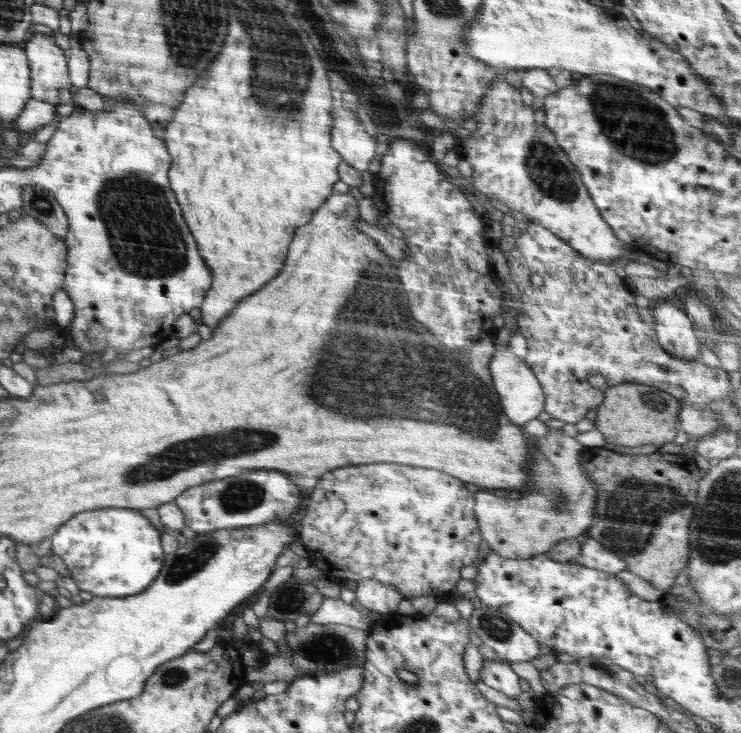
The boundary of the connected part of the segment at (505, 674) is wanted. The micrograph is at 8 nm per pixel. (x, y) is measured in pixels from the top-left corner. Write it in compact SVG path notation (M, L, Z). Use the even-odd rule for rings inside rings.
M485 659L480 670L480 679L486 686L506 694L508 698L517 698L523 692L520 677L514 673L509 661L503 659Z

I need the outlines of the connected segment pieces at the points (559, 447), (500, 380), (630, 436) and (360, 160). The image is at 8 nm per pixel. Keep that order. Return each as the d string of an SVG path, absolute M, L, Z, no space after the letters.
M551 418L547 420L548 432L546 436L538 436L538 452L533 452L534 462L528 465L530 474L528 486L521 492L519 499L496 496L492 492L476 492L474 512L479 525L480 534L484 542L488 544L492 554L498 554L500 558L510 560L528 560L532 556L538 556L548 552L558 541L566 538L577 537L586 534L593 524L595 515L596 490L589 477L581 467L580 456L584 449L576 438L562 434L565 423L562 420Z
M507 347L504 351L495 351L490 360L489 369L493 384L499 395L504 416L514 425L523 425L543 411L545 405L545 394L542 390L540 381L525 363L525 360L518 358L516 354L510 352Z
M624 383L605 390L604 400L598 406L596 429L608 443L622 447L665 445L679 434L676 422L682 404L671 394L642 383Z
M333 107L330 115L334 121L330 130L332 148L352 168L360 172L368 170L368 165L376 155L376 138L366 132L356 110Z

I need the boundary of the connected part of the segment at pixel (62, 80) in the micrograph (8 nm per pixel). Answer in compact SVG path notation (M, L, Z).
M31 33L23 44L30 66L29 100L57 106L60 90L70 88L68 55L56 45L55 38Z

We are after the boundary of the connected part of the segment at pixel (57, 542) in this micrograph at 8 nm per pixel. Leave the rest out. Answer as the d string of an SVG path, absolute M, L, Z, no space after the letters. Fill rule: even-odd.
M102 508L76 514L50 537L51 552L60 556L79 590L96 597L125 597L141 593L164 566L157 527L137 509Z

